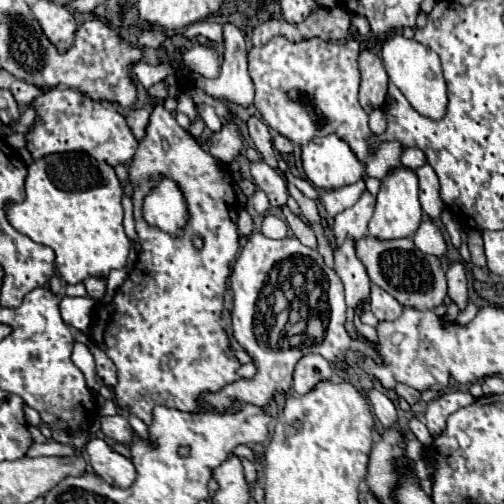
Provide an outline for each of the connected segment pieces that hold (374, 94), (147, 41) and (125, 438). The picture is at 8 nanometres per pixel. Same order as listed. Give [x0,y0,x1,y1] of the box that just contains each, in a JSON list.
[[359,50,387,114],[139,30,167,48],[99,416,135,444]]

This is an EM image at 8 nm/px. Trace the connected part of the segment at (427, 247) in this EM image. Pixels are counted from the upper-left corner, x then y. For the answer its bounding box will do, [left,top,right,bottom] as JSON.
[413,220,447,264]

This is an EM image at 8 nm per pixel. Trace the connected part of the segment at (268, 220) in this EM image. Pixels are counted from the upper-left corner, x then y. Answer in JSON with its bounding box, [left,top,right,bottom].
[261,214,289,238]

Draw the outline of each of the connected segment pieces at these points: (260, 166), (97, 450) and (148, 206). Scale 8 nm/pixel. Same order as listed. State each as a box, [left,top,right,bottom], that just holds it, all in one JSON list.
[[251,160,289,206],[87,438,137,488],[143,178,187,236]]

